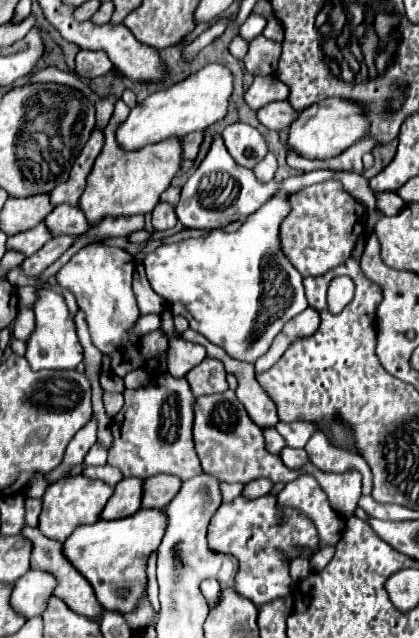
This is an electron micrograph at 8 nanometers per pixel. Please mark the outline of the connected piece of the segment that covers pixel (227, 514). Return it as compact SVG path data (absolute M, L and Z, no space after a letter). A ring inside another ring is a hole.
M272 495L260 499L236 497L230 503L222 503L210 519L208 545L212 551L230 553L238 559L236 591L260 607L292 591L290 563L299 557L299 548L316 549L316 529L302 513L276 513L276 499ZM278 519L288 521L278 523Z

